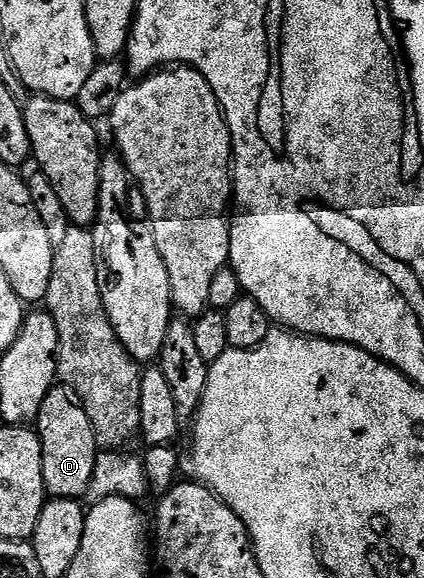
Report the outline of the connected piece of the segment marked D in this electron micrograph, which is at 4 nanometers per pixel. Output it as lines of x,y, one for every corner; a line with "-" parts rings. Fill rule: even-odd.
56,384
50,389
48,396
44,396
36,429
44,456
47,495
50,498
85,499
90,493
92,472
96,468
100,447
92,428
92,420
88,420
88,412
82,407
82,399
71,386

